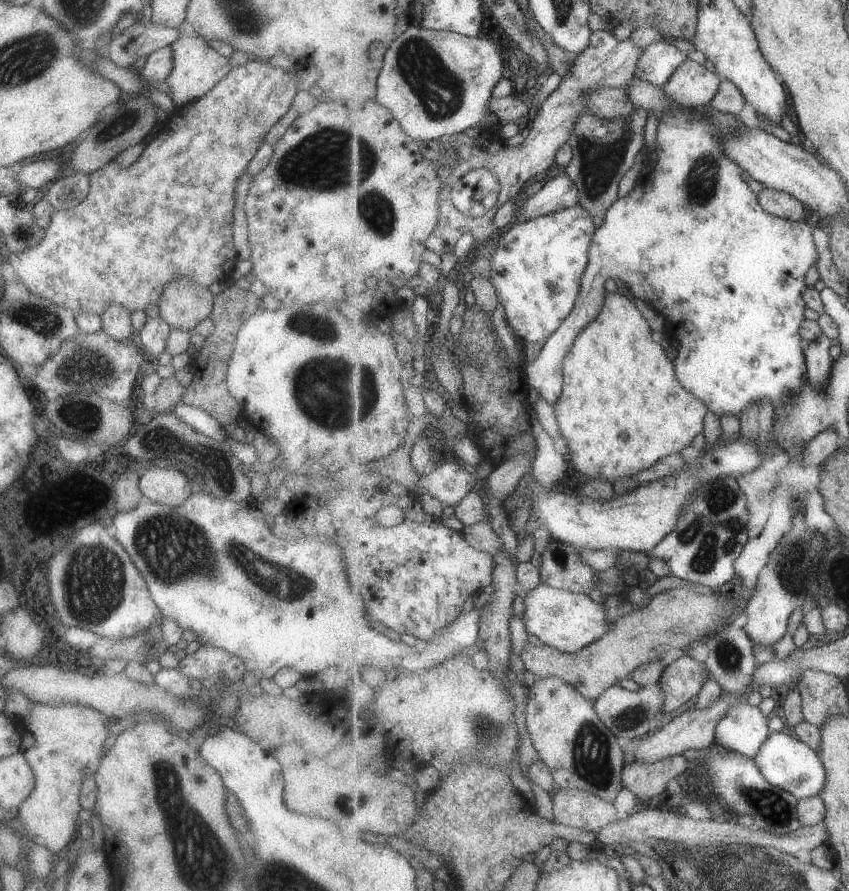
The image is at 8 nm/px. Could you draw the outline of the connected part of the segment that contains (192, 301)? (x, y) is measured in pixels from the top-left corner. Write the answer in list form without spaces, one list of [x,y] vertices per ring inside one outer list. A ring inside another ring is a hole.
[[[180,278],[166,286],[158,302],[160,316],[172,327],[193,330],[212,314],[214,308],[210,288],[198,286],[192,278]]]

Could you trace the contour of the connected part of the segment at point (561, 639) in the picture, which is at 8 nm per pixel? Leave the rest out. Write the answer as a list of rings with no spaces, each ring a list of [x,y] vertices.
[[[543,582],[524,599],[526,609],[523,620],[527,632],[562,652],[578,654],[615,626],[615,622],[610,622],[610,614],[604,603],[596,602],[592,596],[584,593],[560,589]]]

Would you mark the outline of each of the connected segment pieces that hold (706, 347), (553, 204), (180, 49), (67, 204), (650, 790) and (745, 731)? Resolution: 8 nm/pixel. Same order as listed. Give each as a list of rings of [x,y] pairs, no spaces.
[[[714,106],[688,107],[688,112],[676,110],[676,114],[659,118],[656,143],[636,186],[627,197],[618,199],[609,210],[606,224],[596,232],[591,262],[574,312],[526,369],[528,386],[553,407],[564,394],[564,362],[580,334],[604,310],[610,280],[622,280],[638,298],[654,304],[668,318],[668,330],[676,336],[682,336],[678,332],[694,332],[690,338],[678,338],[682,348],[676,372],[682,386],[718,416],[740,416],[746,408],[766,400],[774,404],[776,413],[782,412],[792,402],[792,396],[806,388],[809,366],[800,330],[808,310],[804,300],[806,278],[814,262],[821,258],[816,223],[782,218],[764,208],[760,196],[743,180],[744,168],[722,148],[722,134],[738,132],[738,125],[745,125],[740,114],[724,114]]]
[[[562,173],[544,183],[543,188],[530,198],[524,198],[516,224],[530,222],[564,208],[581,204],[580,189],[572,177]]]
[[[182,31],[180,38],[176,38],[170,44],[170,48],[174,54],[174,64],[163,88],[178,106],[208,94],[208,91],[211,91],[233,68],[230,59],[218,54],[214,48],[210,48],[202,36],[188,36],[186,31]]]
[[[78,172],[73,176],[60,178],[46,188],[45,197],[57,211],[76,207],[88,195],[90,178]]]
[[[676,755],[666,760],[658,760],[654,764],[627,764],[624,767],[623,781],[625,787],[638,799],[647,801],[664,794],[671,784],[670,780],[677,777],[684,779],[688,772],[686,756]]]
[[[754,702],[734,706],[718,724],[715,738],[729,749],[755,758],[772,736],[770,720]]]

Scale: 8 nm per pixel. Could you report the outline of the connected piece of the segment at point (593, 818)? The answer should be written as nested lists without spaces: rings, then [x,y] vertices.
[[[560,788],[553,794],[556,821],[591,834],[626,818],[614,803],[580,789]]]

